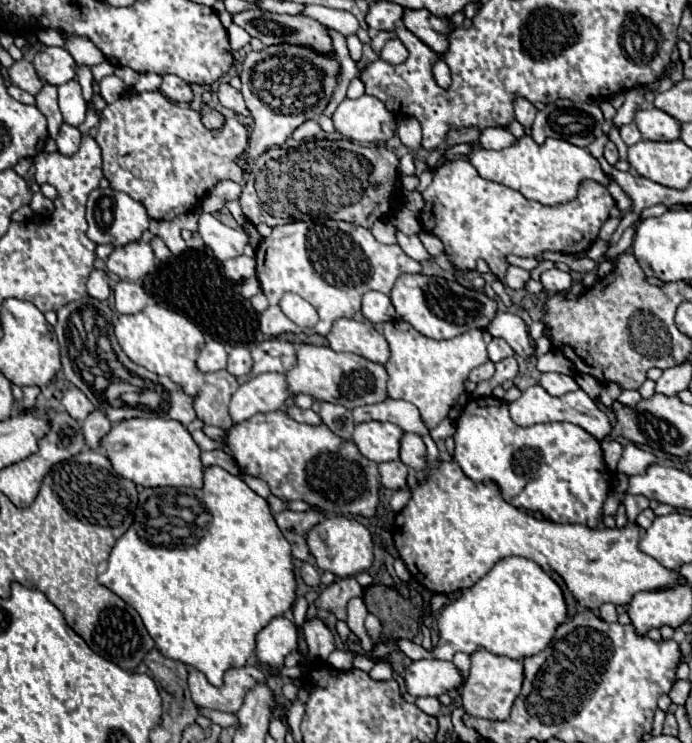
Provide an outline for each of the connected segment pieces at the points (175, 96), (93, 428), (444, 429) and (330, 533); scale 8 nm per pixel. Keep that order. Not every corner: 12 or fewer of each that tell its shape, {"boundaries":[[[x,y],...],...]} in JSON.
{"boundaries":[[[166,74],[160,92],[172,102],[190,102],[190,84]],[[96,408],[82,424],[88,446],[98,448],[112,422]],[[446,417],[430,431],[434,442],[454,436],[456,422]],[[351,516],[308,534],[320,570],[340,578],[372,566],[372,536]]]}

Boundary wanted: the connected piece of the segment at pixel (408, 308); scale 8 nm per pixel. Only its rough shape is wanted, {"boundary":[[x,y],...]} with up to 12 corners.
{"boundary":[[402,274],[390,298],[426,338],[490,326],[498,302],[482,290]]}

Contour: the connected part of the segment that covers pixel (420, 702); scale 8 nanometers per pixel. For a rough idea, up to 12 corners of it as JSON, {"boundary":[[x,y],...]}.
{"boundary":[[416,698],[416,706],[430,716],[440,712],[438,698]]}

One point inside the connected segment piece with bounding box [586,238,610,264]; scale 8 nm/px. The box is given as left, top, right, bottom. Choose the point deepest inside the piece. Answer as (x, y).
(597, 251)

